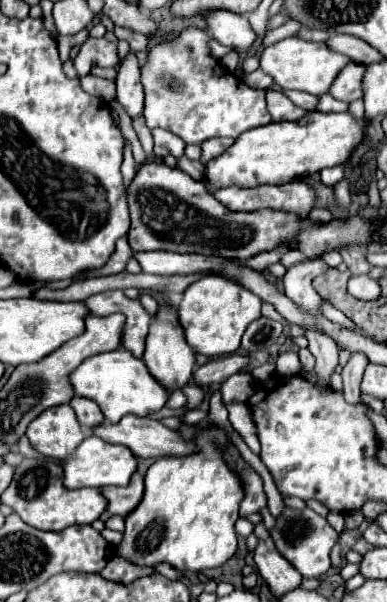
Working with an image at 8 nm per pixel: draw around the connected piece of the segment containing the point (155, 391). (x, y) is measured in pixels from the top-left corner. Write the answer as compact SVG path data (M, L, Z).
M118 348L114 352L102 352L86 358L70 376L70 382L74 384L74 390L78 396L92 398L104 418L108 422L118 422L124 414L138 414L138 416L150 416L166 406L170 392L160 386L148 372L144 360L134 358L128 350Z

